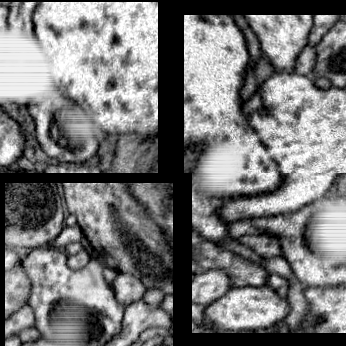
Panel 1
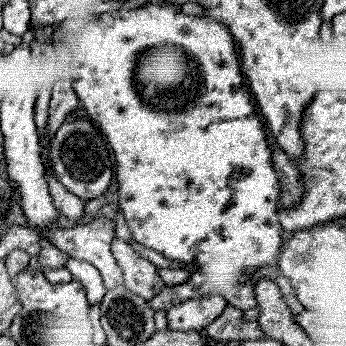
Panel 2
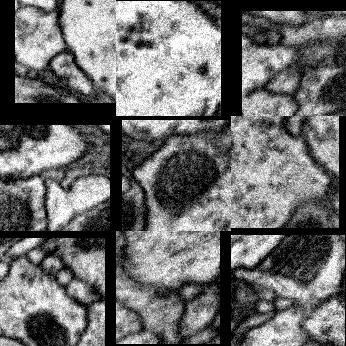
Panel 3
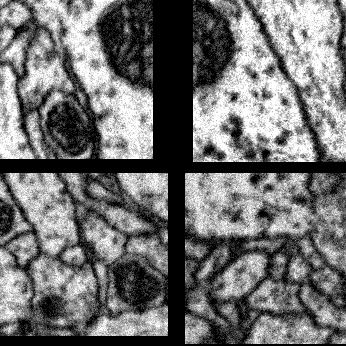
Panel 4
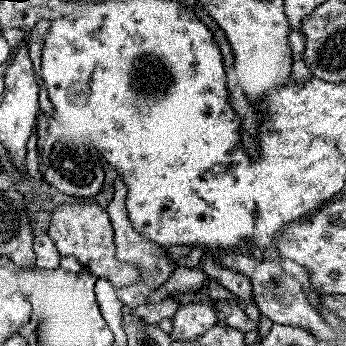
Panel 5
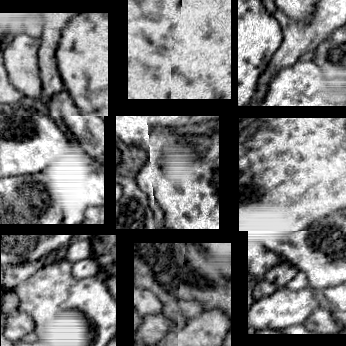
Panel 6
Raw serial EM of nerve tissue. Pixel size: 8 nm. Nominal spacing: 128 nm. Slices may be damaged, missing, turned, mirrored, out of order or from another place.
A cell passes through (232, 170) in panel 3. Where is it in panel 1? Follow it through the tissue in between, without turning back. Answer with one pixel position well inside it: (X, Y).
(308, 131)

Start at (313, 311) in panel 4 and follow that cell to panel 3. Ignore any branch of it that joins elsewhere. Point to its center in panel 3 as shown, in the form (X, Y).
(308, 268)

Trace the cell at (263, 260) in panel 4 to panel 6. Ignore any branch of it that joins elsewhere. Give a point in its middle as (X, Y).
(209, 331)

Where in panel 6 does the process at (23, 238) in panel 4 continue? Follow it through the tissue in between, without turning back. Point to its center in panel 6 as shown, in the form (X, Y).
(5, 216)

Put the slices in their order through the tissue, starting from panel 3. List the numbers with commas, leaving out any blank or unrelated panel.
3, 6, 1, 5, 2, 4

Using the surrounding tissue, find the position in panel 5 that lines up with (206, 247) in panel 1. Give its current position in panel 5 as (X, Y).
(178, 285)

